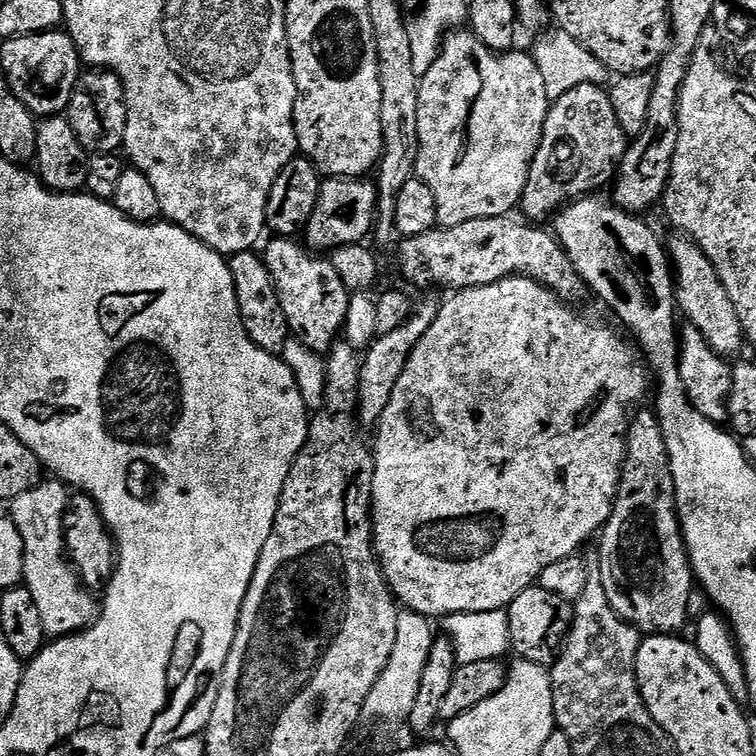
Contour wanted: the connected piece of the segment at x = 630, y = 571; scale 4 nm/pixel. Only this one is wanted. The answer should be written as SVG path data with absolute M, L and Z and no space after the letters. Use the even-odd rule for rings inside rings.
M637 411L628 422L624 468L620 472L620 489L616 491L616 501L612 503L610 518L604 524L598 536L598 541L600 540L600 569L598 569L598 575L602 586L606 590L606 598L610 598L610 606L628 624L639 628L641 633L644 634L676 634L681 631L679 628L688 620L688 603L692 600L692 584L694 588L692 563L688 557L688 547L684 541L684 531L680 525L680 515L676 509L676 487L670 470L670 454L666 450L666 438L662 438L660 420L656 417L655 411L639 412Z

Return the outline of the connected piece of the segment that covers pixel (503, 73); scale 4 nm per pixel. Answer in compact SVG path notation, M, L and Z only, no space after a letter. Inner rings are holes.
M453 30L445 36L444 43L440 45L440 56L437 57L434 66L430 66L430 70L426 70L426 74L420 77L420 89L418 90L418 162L416 163L416 176L422 182L426 182L426 186L430 186L430 190L434 193L434 206L438 206L438 218L436 219L436 222L441 228L460 226L462 222L470 222L474 218L494 218L495 216L509 215L509 213L513 211L511 208L513 207L515 209L517 205L519 205L522 194L526 190L526 182L528 181L528 175L530 174L530 166L534 162L534 154L540 145L544 123L548 117L550 101L546 94L546 82L542 79L542 70L538 70L538 62L536 61L535 55L528 53L527 56L526 53L520 51L521 50L513 50L511 52L498 53L487 48L487 46L484 45L471 30Z

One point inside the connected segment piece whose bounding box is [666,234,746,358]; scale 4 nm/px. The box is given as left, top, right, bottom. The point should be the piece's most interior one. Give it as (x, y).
(700, 295)

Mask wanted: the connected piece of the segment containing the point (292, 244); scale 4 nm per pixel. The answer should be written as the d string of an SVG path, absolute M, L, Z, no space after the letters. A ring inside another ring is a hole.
M272 238L268 245L267 243L263 245L265 248L262 248L262 255L270 270L270 278L274 278L276 283L278 302L282 302L282 314L286 314L289 333L310 350L327 354L343 333L350 306L350 290L343 284L331 259L312 260L313 253L303 243L300 243L301 245L296 243L300 242L292 238Z

